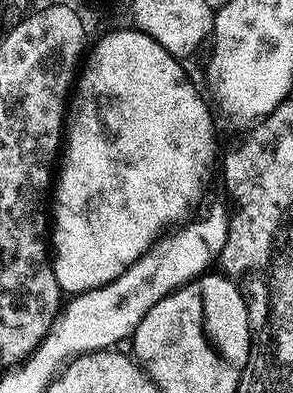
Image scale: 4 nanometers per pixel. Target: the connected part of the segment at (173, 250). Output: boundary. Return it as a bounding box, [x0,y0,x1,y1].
[21,214,227,370]

